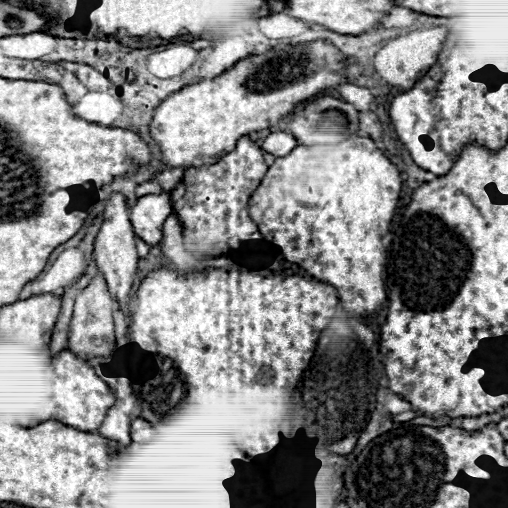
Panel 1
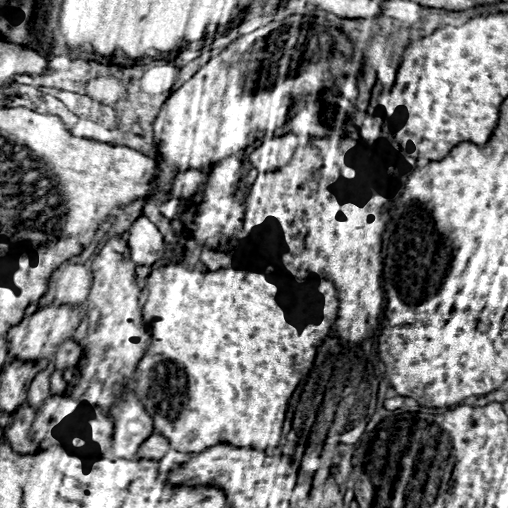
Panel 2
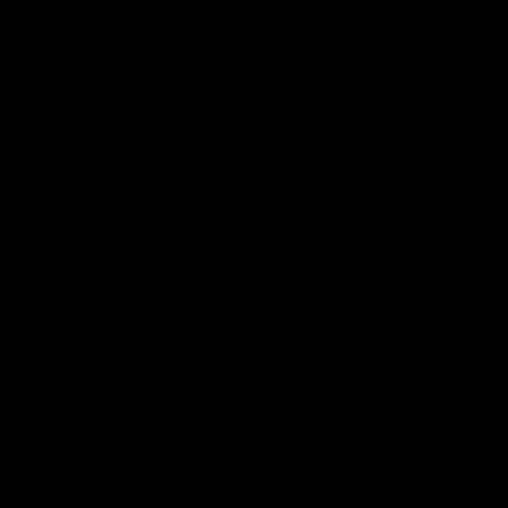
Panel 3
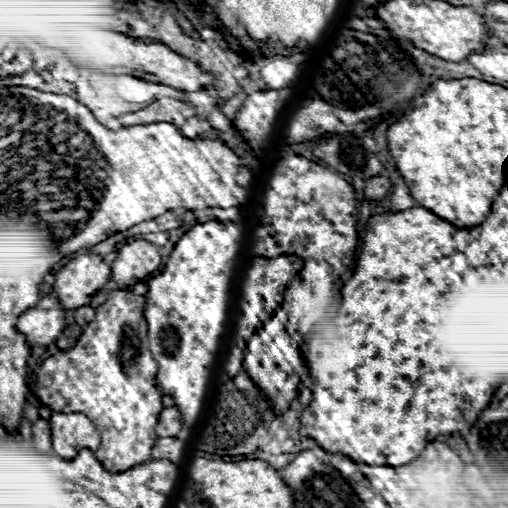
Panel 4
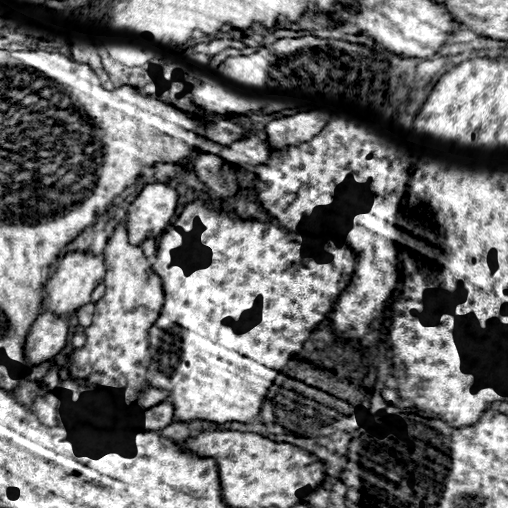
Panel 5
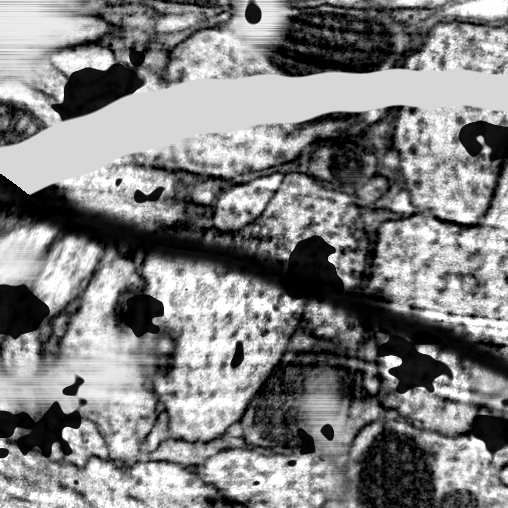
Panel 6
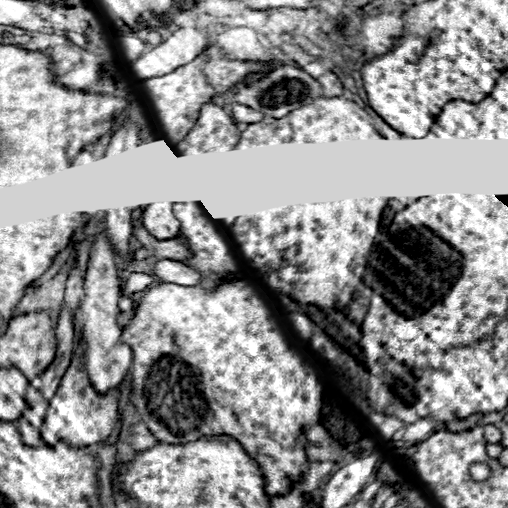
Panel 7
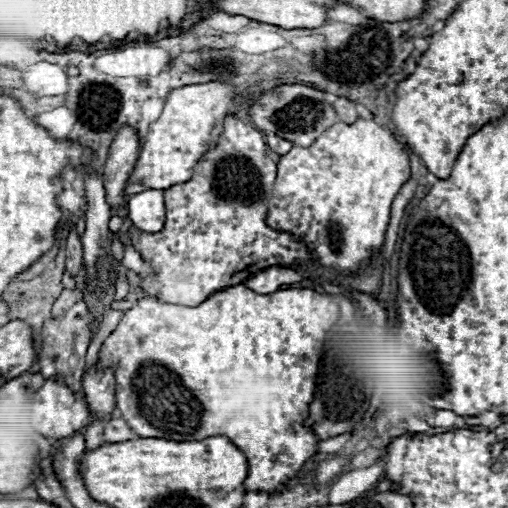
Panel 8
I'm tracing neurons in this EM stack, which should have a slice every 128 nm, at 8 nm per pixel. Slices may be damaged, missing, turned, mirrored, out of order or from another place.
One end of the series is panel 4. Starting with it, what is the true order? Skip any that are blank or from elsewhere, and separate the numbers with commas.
4, 6, 5, 2, 1, 7, 8

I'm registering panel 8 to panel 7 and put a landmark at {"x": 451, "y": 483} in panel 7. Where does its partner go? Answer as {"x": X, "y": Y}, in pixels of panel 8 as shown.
{"x": 470, "y": 473}

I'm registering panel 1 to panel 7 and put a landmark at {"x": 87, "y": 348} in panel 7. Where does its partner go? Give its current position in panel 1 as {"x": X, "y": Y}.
{"x": 78, "y": 344}

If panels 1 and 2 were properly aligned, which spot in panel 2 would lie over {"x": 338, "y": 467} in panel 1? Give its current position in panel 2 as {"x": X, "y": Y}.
{"x": 349, "y": 453}

